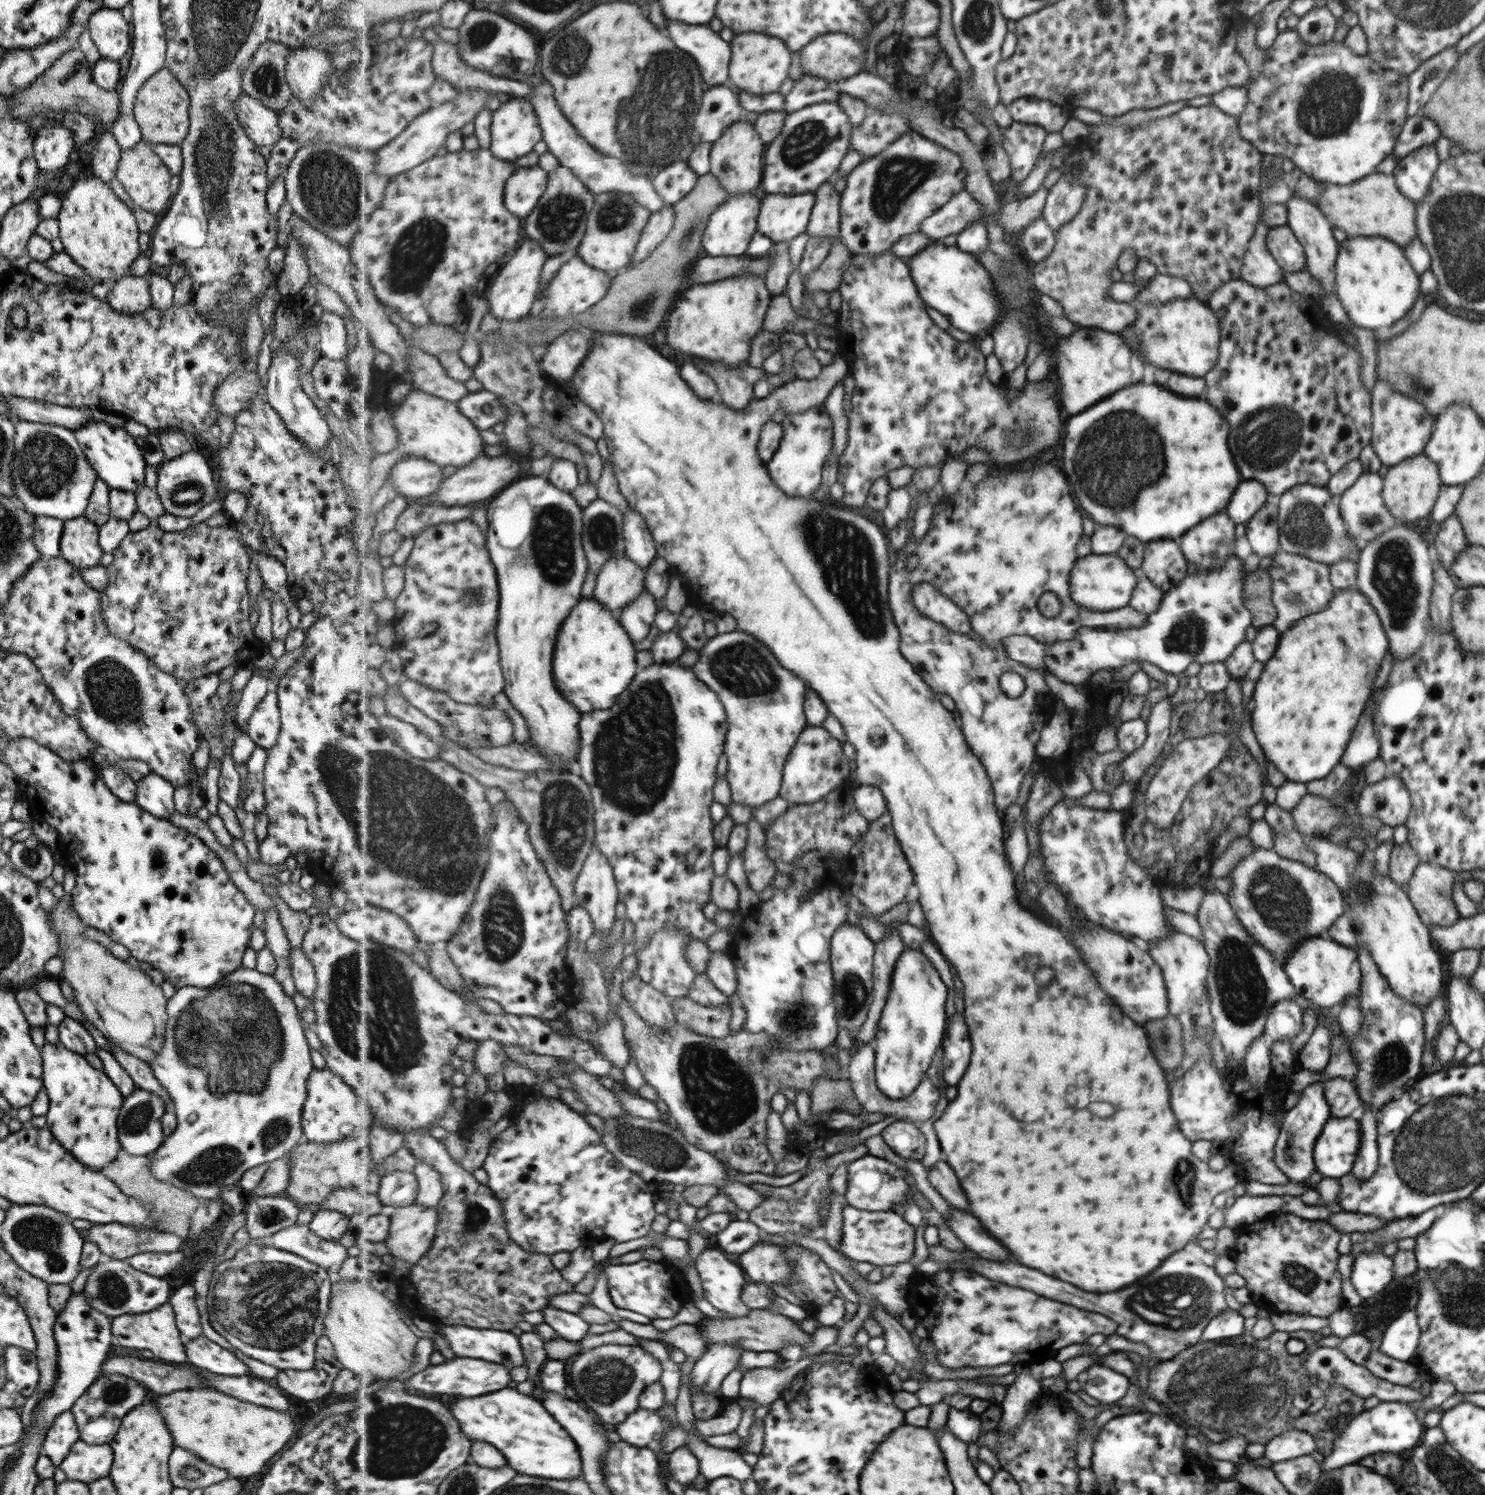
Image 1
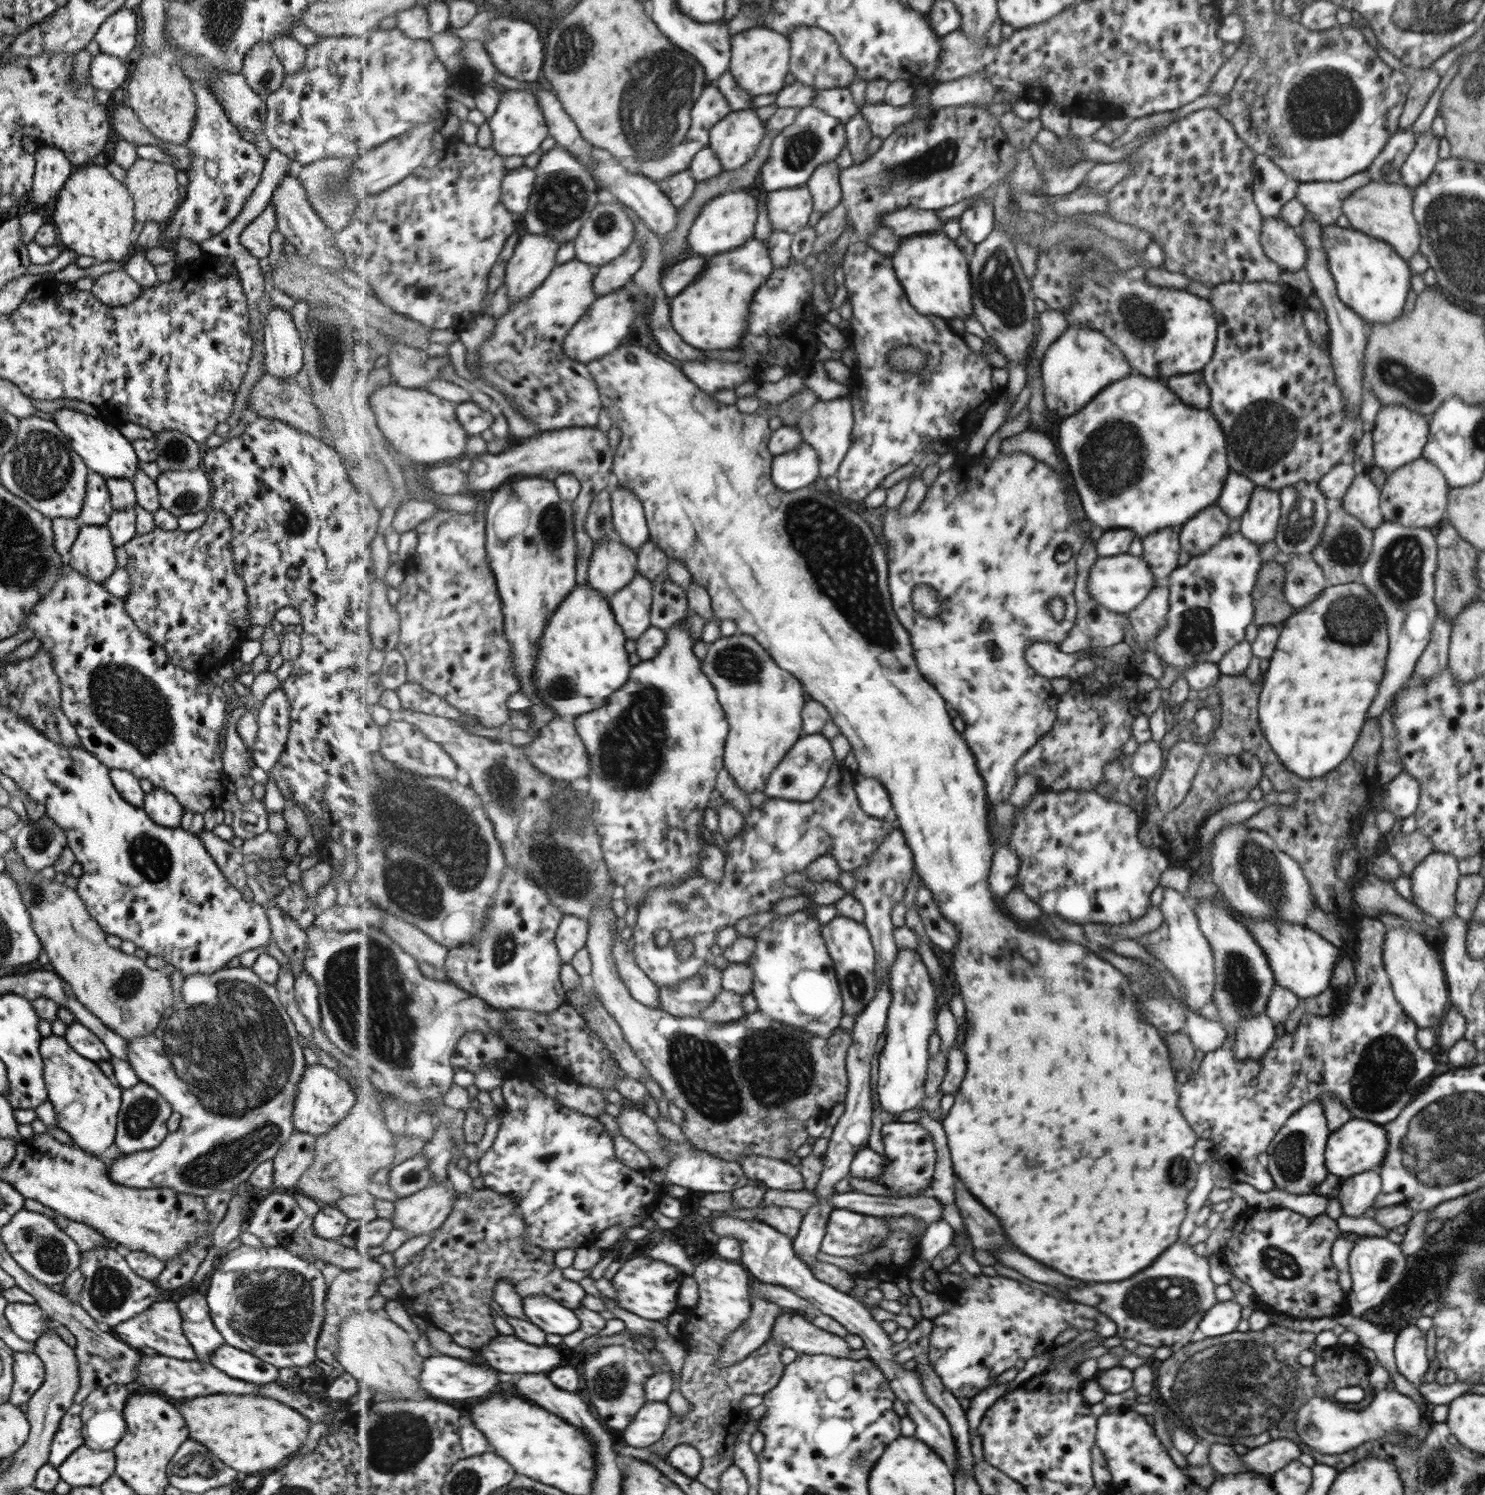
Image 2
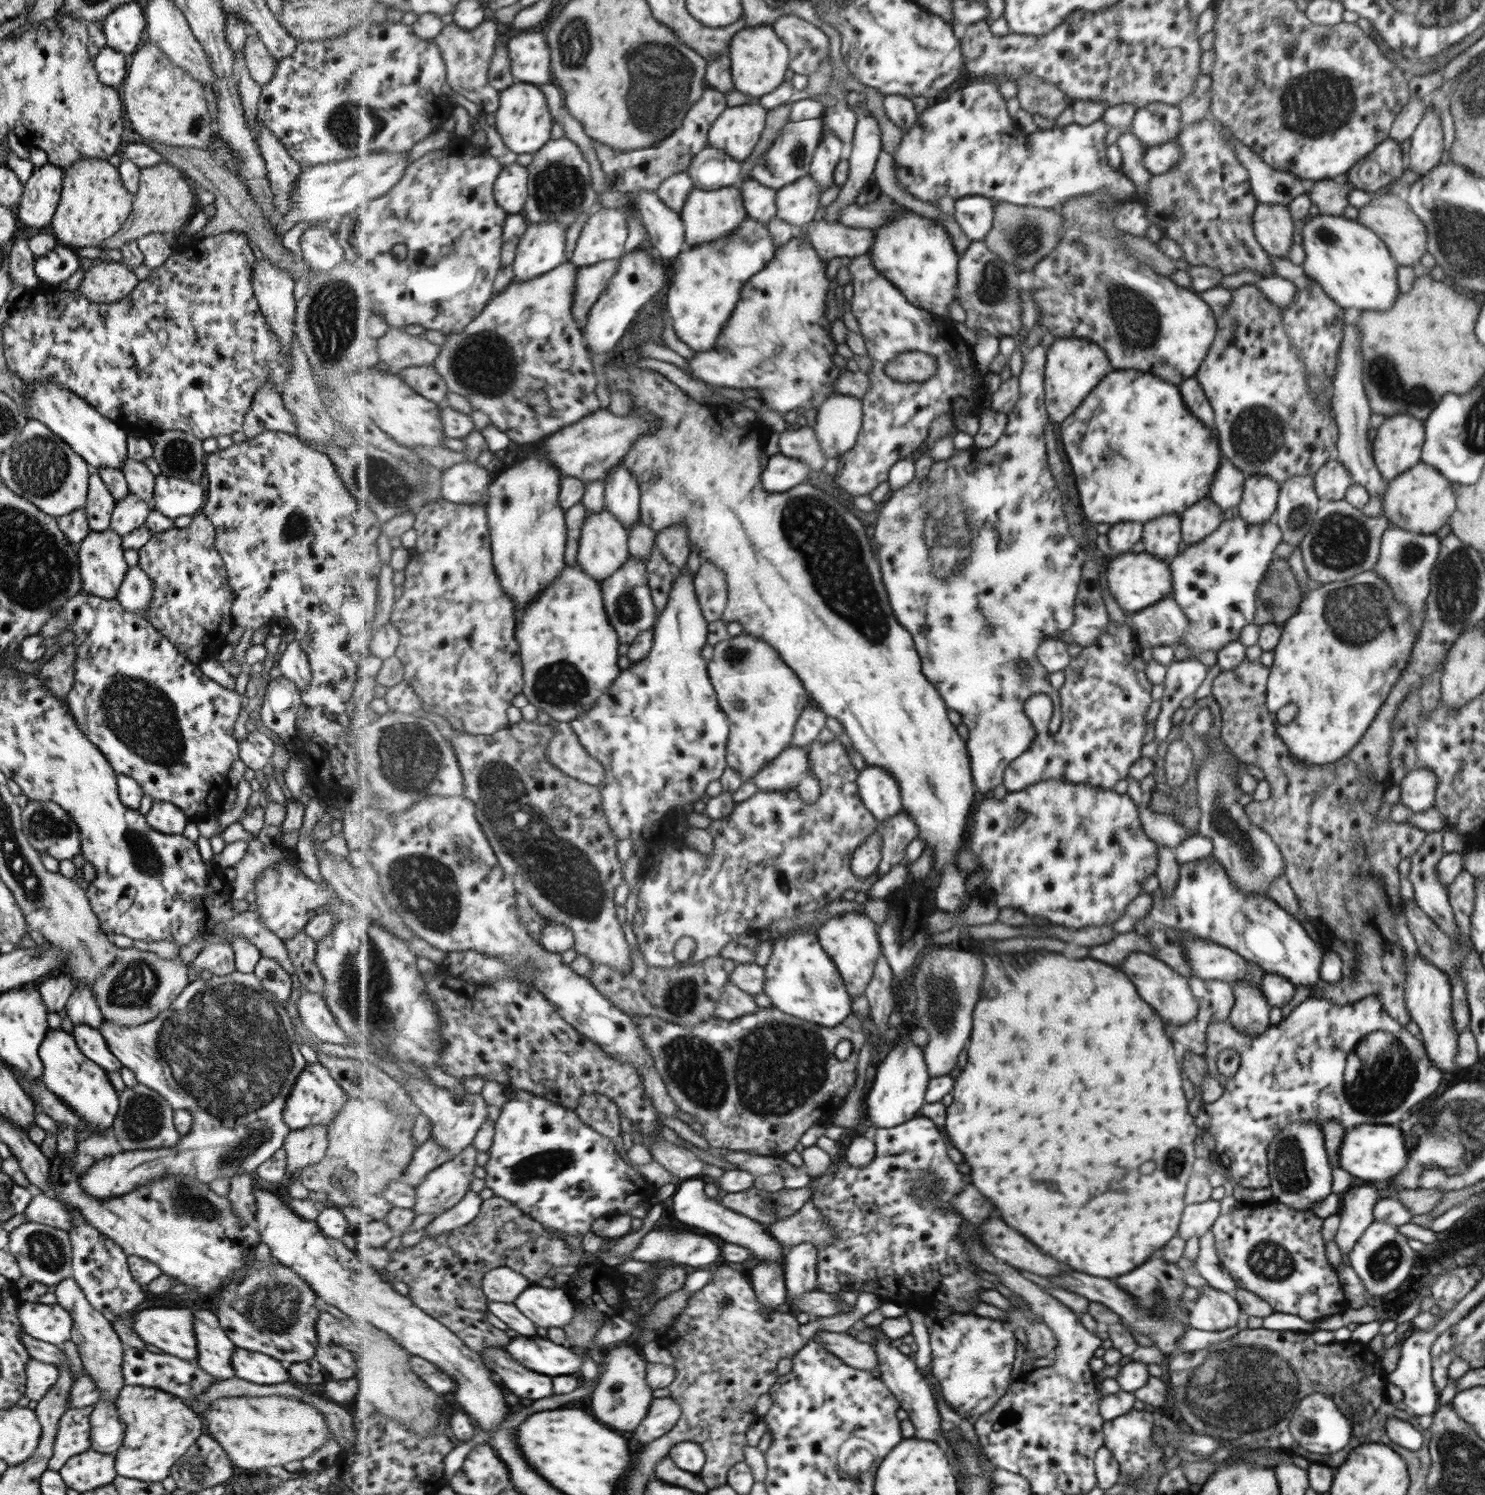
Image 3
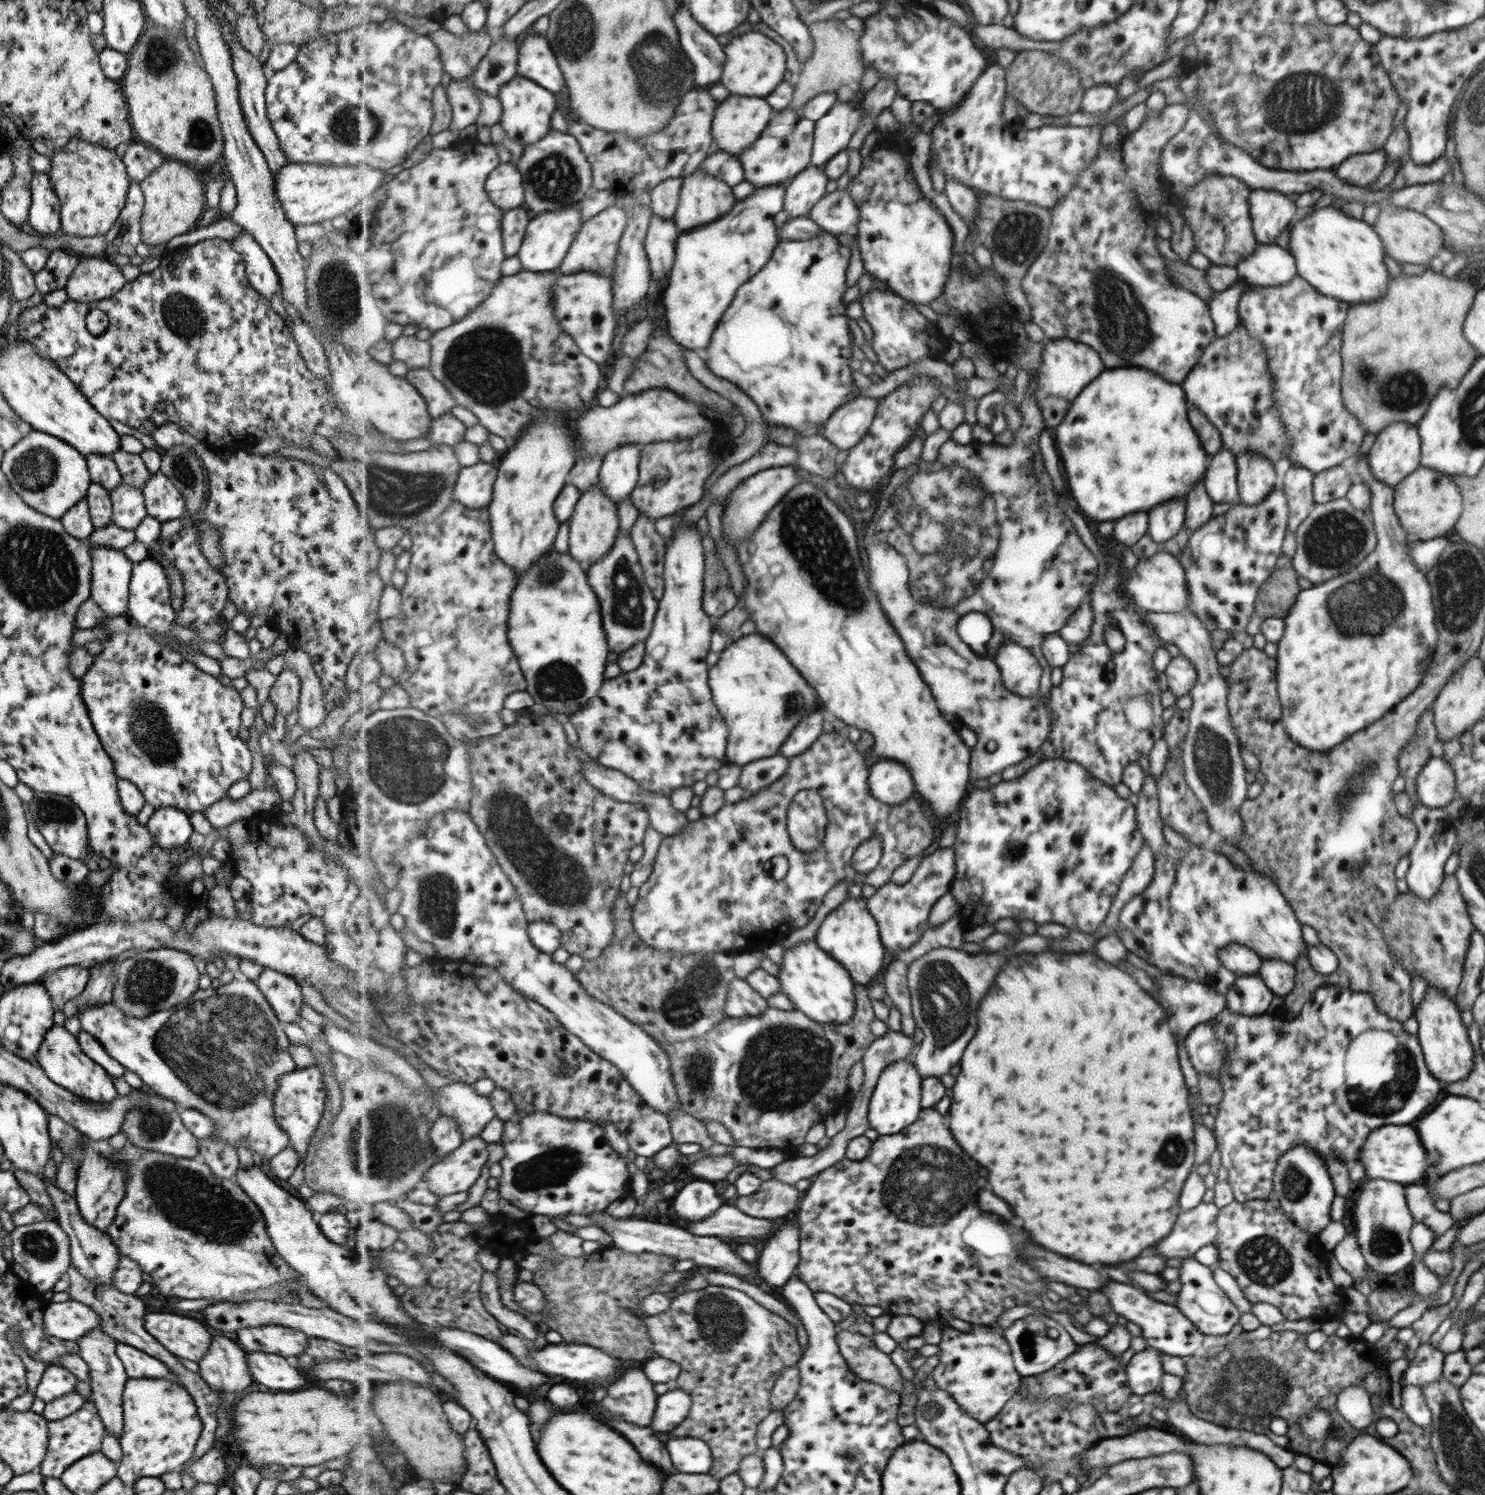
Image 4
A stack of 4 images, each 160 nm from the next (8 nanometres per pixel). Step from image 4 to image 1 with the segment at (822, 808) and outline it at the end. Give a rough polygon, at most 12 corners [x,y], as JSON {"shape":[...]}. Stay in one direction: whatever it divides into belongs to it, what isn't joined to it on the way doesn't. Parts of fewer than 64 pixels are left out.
{"shape":[[807,726],[780,796],[819,802],[852,775],[844,742]]}

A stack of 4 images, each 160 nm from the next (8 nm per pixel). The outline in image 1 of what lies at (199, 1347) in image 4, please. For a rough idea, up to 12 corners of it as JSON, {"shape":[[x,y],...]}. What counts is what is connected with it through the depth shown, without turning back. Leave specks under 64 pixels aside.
{"shape":[[168,1302],[110,1320],[112,1344],[186,1362]]}

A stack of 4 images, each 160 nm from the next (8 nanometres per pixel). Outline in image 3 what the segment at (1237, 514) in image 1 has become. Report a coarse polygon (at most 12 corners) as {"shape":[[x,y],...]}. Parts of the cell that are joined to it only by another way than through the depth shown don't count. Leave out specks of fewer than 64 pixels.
{"shape":[[1229,460],[1214,474],[1209,498],[1221,510],[1242,499],[1245,475]]}

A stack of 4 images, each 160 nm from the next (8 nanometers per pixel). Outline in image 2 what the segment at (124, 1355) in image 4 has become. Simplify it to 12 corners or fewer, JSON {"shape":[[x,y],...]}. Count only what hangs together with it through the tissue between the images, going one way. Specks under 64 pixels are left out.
{"shape":[[140,1353],[135,1382],[177,1400],[255,1394],[207,1361]]}

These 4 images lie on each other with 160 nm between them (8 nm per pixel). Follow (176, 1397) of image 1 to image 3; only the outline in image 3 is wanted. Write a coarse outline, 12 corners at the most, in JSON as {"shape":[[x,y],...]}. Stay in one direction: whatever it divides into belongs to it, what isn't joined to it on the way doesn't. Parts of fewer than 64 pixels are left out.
{"shape":[[219,1398],[203,1412],[233,1466],[307,1458],[323,1416],[293,1398]]}

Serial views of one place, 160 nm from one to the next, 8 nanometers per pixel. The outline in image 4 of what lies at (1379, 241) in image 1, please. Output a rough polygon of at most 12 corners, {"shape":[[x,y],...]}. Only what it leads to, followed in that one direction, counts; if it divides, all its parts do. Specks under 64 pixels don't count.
{"shape":[[1335,208],[1288,231],[1296,274],[1353,305],[1385,296],[1378,234]]}

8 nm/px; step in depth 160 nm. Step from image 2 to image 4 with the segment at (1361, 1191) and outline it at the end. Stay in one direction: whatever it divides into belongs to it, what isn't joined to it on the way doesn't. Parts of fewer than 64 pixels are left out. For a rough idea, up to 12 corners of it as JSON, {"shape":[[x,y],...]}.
{"shape":[[1353,1231],[1332,1249],[1339,1266],[1358,1278],[1370,1278]]}

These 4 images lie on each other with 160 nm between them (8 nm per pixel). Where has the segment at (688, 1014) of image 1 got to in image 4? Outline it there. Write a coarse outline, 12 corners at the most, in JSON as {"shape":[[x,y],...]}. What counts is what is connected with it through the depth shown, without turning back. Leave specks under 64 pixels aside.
{"shape":[[747,980],[729,987],[726,1013],[741,1018],[763,1014],[768,999]]}

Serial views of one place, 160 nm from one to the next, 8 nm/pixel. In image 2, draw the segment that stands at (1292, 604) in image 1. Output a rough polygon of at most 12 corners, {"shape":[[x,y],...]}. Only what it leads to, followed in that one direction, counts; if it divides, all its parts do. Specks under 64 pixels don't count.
{"shape":[[1289,555],[1284,599],[1293,612],[1328,585],[1311,558]]}

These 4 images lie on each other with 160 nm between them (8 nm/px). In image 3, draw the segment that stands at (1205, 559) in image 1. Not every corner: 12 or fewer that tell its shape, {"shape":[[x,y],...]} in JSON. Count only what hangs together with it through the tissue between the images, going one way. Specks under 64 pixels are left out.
{"shape":[[1209,496],[1179,516],[1186,545],[1209,537],[1223,520]]}

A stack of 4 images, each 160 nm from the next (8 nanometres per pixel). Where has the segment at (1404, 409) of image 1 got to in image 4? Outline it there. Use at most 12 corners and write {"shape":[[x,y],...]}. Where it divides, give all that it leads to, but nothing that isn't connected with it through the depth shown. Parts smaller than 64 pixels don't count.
{"shape":[[1415,424],[1375,434],[1366,454],[1375,480],[1393,488],[1421,466]]}

